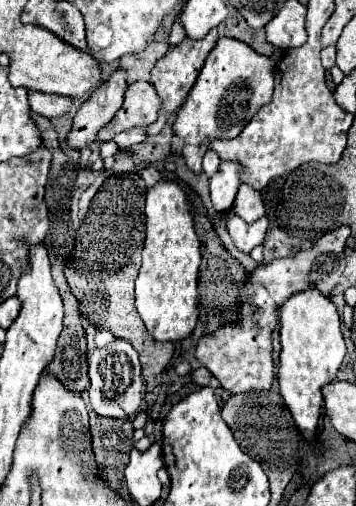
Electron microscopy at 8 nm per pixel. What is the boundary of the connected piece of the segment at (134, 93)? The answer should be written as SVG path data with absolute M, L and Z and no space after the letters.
M134 81L124 93L122 109L112 117L112 121L100 129L98 141L110 141L116 133L128 131L132 127L146 127L156 121L160 113L160 97L148 81Z

